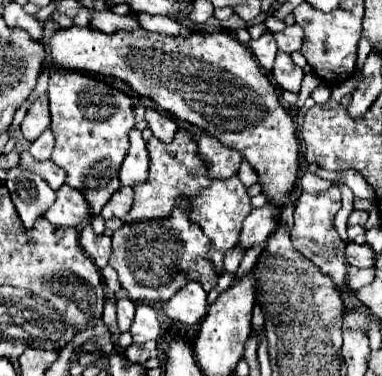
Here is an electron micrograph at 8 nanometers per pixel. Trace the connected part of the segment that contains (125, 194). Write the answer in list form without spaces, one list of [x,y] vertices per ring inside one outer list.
[[[121,187],[121,191],[117,191],[117,195],[113,195],[113,199],[109,199],[109,203],[103,207],[101,215],[103,219],[111,219],[111,217],[125,217],[129,213],[133,205],[133,189],[131,187]]]

